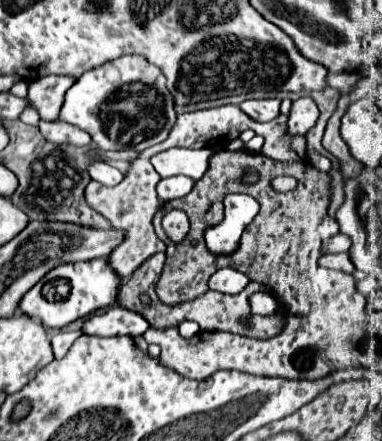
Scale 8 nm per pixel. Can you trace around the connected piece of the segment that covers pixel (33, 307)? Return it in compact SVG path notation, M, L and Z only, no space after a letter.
M96 258L88 262L70 262L52 268L40 282L30 288L18 308L30 316L38 318L46 328L64 328L66 324L116 302L118 276L110 270L106 258Z

